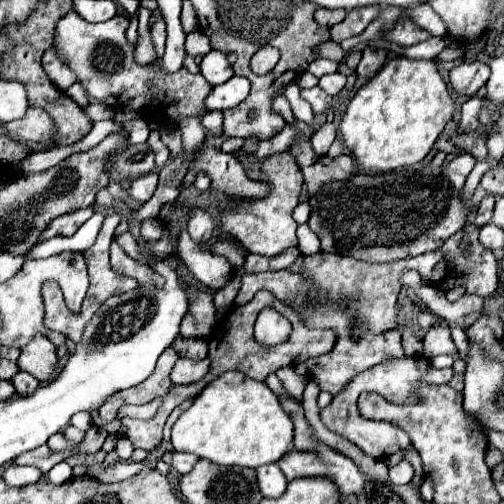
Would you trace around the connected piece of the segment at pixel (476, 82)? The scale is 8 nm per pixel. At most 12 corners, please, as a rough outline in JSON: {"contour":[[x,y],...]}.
{"contour":[[464,62],[450,70],[452,88],[474,96],[488,80],[490,66]]}

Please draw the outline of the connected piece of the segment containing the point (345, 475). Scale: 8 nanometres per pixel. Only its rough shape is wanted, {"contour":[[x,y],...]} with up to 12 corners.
{"contour":[[326,444],[280,460],[288,482],[328,478],[340,494],[360,494],[366,474]]}

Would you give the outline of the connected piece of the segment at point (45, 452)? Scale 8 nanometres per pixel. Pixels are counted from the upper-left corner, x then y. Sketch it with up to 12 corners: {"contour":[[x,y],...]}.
{"contour":[[48,446],[14,458],[12,464],[36,466],[46,474],[68,452],[52,454]]}

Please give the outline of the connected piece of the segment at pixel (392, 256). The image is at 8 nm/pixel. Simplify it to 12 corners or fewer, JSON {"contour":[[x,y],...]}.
{"contour":[[356,174],[310,196],[322,252],[438,250],[476,210],[434,174]]}

